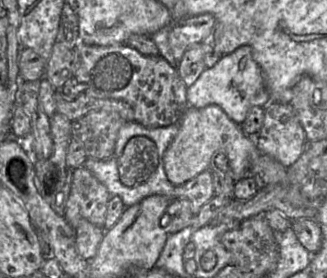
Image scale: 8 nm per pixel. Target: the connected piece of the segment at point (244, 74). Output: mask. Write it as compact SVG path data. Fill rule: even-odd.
M248 45L240 46L235 51L223 55L214 66L206 68L197 80L187 87L186 98L188 106L195 108L204 108L212 104L219 106L239 125L244 122L252 107L264 108L271 101L261 68L253 59L252 49Z

